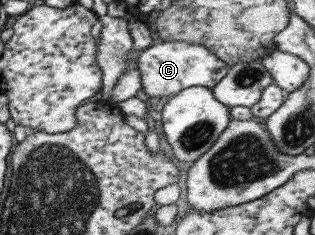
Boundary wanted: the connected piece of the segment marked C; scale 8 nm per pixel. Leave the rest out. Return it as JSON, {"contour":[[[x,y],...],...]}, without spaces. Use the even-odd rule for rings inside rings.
{"contour":[[[180,40],[152,43],[147,49],[141,51],[137,58],[137,70],[140,74],[141,89],[150,98],[152,96],[171,96],[180,90],[192,86],[213,88],[225,76],[228,65],[221,62],[211,50],[193,42]]]}

